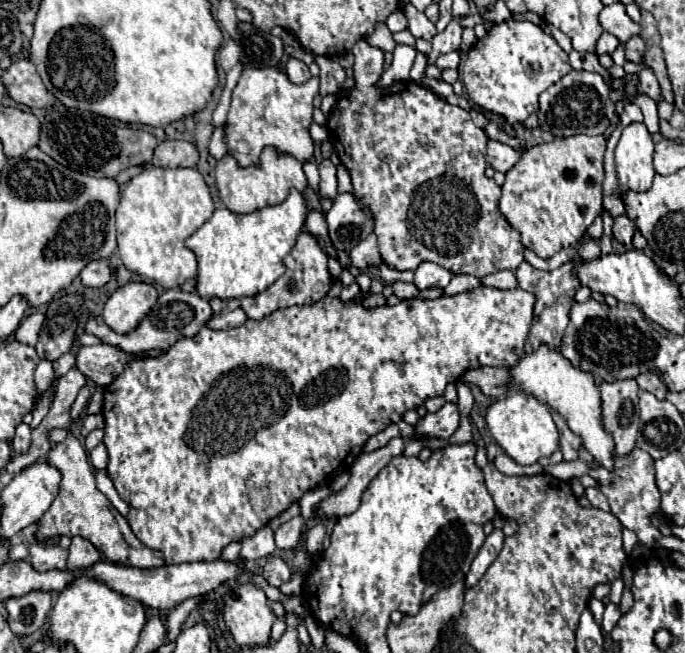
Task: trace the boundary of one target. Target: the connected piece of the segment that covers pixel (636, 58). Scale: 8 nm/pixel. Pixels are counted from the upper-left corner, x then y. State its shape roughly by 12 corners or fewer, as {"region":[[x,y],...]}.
{"region":[[641,35],[631,37],[625,45],[625,59],[643,63],[645,41]]}

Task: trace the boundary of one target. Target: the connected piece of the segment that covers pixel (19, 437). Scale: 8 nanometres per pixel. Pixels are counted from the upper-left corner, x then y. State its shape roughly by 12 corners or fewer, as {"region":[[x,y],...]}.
{"region":[[21,423],[11,447],[15,453],[25,453],[31,445],[31,429]]}

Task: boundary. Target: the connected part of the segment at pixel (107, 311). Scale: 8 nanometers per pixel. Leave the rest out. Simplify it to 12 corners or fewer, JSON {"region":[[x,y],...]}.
{"region":[[151,283],[121,285],[105,303],[103,321],[129,333],[155,305]]}

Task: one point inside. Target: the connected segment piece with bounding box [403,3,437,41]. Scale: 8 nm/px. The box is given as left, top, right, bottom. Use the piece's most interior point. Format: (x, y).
(419, 25)

